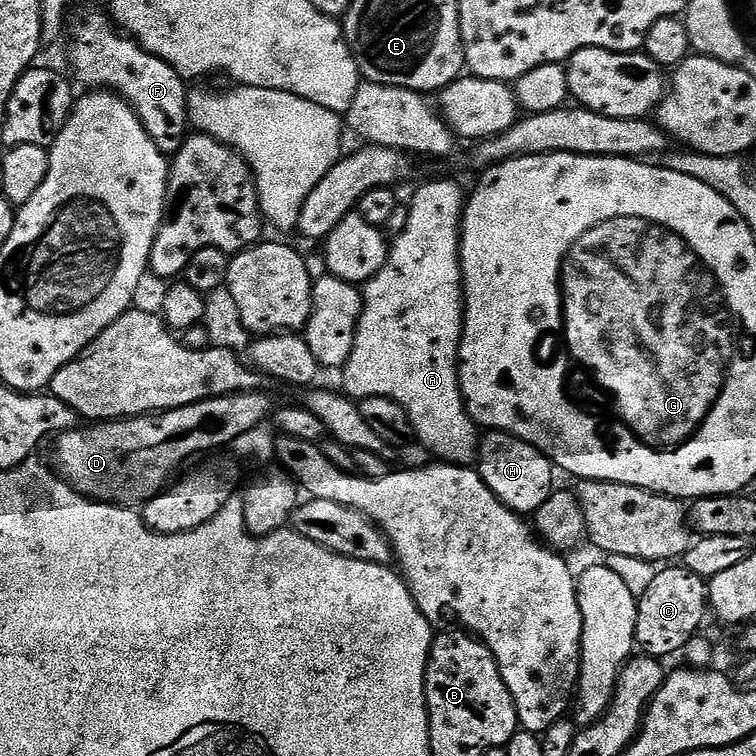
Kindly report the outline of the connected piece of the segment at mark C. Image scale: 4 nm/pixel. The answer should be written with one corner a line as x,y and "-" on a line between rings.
683,566
661,567
657,571
654,582
650,582
650,586
638,597
636,609
638,610
636,643
643,655
665,658
664,656
672,656
675,652
683,653
690,641
703,629
700,627
704,624
704,615
709,615
708,581

